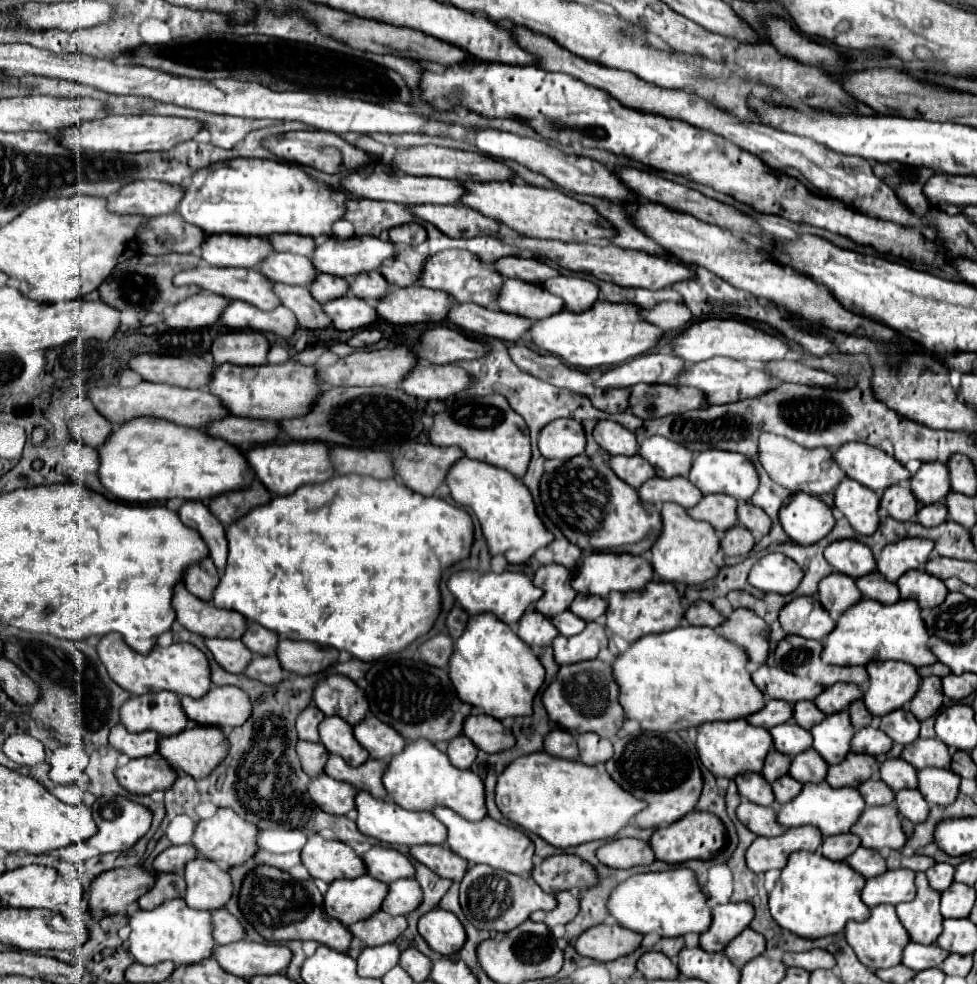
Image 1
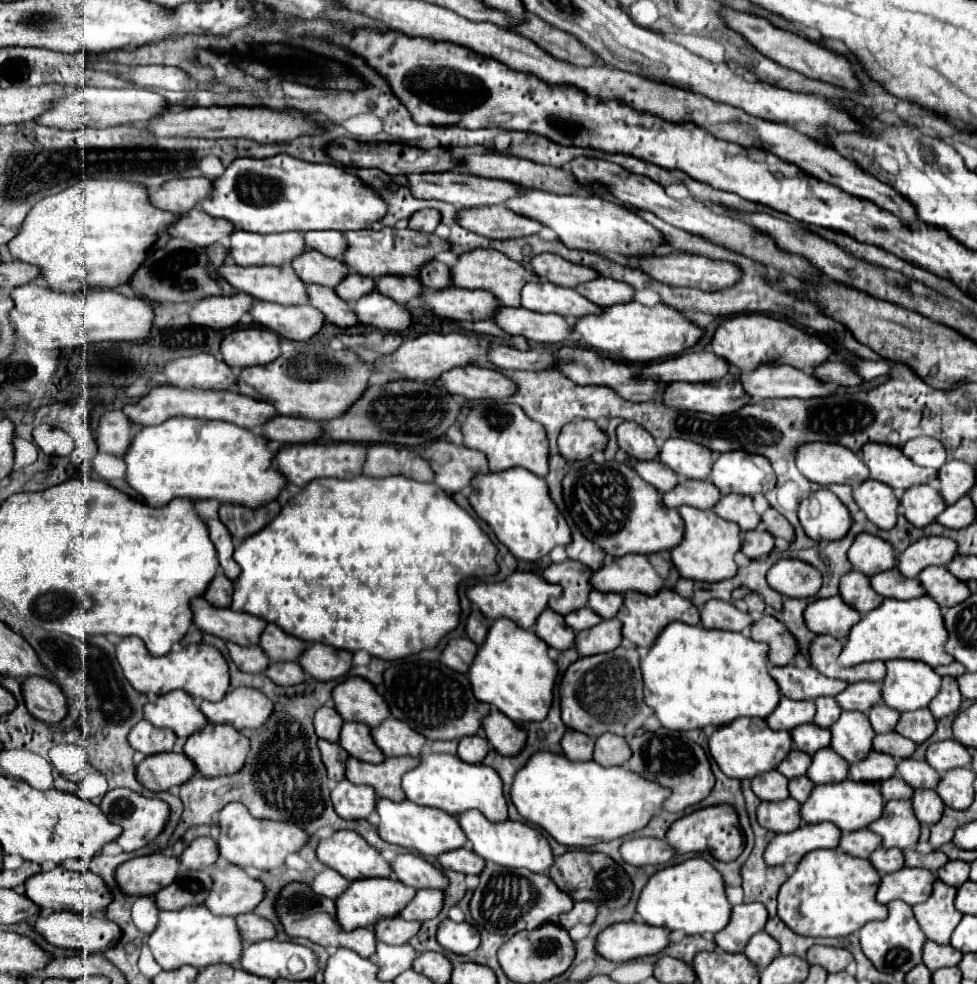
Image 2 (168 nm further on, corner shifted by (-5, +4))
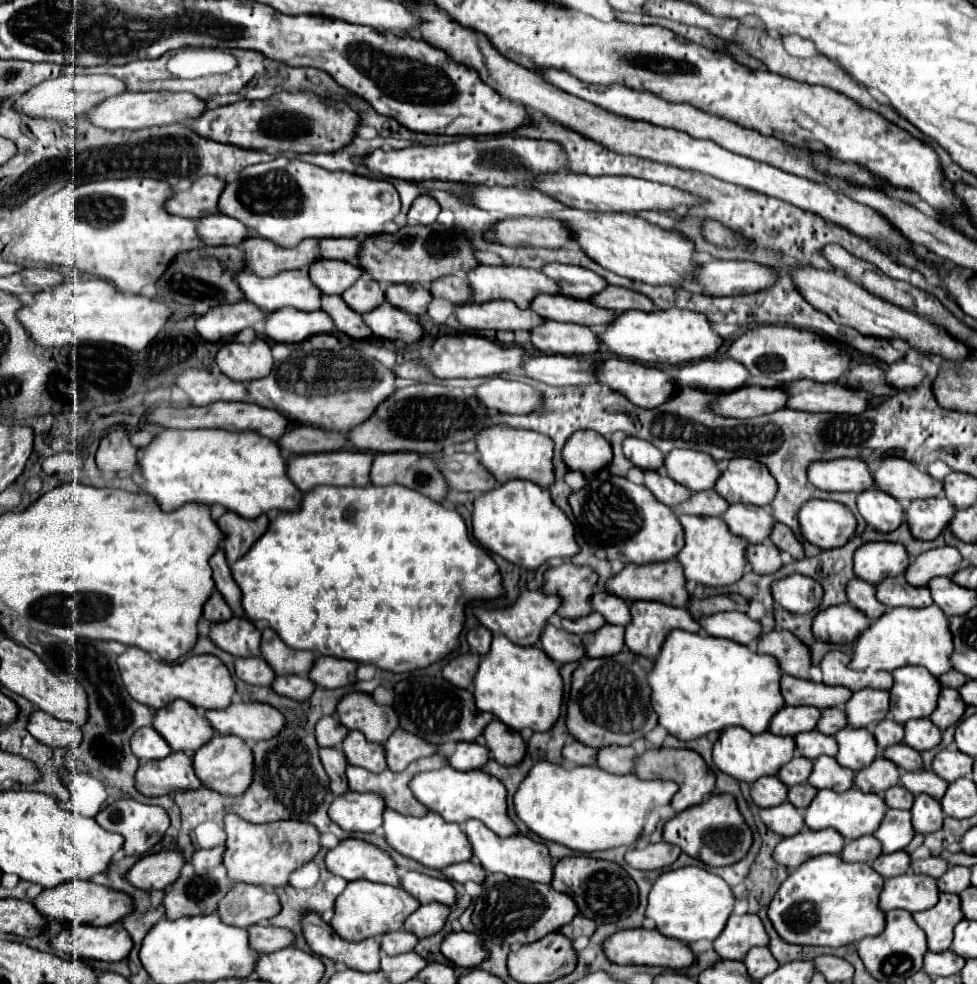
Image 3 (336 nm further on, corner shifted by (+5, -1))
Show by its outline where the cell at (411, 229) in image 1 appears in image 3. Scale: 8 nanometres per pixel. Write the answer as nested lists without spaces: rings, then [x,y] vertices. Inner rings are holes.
[[[421,195],[415,199],[415,203],[411,205],[409,211],[409,221],[411,223],[421,223],[421,225],[431,225],[437,219],[437,213],[441,211],[439,203],[429,197],[429,195]]]

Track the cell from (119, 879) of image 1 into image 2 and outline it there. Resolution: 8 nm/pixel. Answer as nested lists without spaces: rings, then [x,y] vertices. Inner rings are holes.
[[[149,854],[127,860],[115,870],[115,882],[127,896],[151,896],[173,882],[179,870],[179,858]]]

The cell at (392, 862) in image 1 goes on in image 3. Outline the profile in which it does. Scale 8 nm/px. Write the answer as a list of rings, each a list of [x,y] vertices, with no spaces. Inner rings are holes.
[[[409,871],[401,877],[401,887],[411,893],[419,903],[443,903],[447,907],[455,905],[457,897],[455,897],[455,889],[449,881],[443,879],[435,879],[423,873],[415,873]]]

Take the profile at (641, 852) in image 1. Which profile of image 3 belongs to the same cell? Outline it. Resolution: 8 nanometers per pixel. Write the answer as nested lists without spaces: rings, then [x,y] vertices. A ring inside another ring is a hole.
[[[655,843],[655,845],[647,845],[643,849],[631,849],[631,851],[627,851],[625,861],[633,869],[653,871],[653,869],[661,869],[661,867],[673,865],[679,855],[681,855],[679,847],[669,845],[669,843]]]

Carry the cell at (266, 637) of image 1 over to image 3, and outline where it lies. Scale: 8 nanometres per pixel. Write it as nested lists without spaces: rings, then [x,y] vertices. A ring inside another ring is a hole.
[[[273,629],[263,631],[261,641],[263,659],[273,667],[277,675],[309,675],[309,667],[315,663],[313,651],[297,651],[287,647]]]

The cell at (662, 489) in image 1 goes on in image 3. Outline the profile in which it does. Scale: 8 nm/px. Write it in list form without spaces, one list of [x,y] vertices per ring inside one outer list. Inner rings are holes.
[[[713,489],[709,491],[701,491],[701,493],[693,493],[691,499],[687,499],[685,503],[679,505],[679,511],[689,513],[689,515],[723,515],[725,509],[729,509],[729,503],[725,499],[721,499],[721,495],[717,495]]]

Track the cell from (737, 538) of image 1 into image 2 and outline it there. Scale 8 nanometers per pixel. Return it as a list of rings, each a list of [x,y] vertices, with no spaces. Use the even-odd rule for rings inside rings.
[[[755,528],[755,530],[743,534],[741,552],[743,552],[747,558],[763,558],[763,556],[767,556],[773,548],[775,548],[775,538],[773,538],[769,532],[761,530],[761,528]]]

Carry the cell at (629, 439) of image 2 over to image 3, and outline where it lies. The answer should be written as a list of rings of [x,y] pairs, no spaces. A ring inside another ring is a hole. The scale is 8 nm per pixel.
[[[627,437],[623,443],[623,453],[627,459],[631,459],[643,471],[663,469],[661,463],[665,461],[665,455],[657,447],[653,447],[649,441],[643,441],[637,437]]]

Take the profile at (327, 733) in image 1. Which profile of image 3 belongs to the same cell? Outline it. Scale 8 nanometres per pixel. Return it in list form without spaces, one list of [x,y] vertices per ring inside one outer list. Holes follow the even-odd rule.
[[[351,731],[347,735],[347,739],[343,741],[341,749],[343,749],[343,753],[351,765],[363,767],[363,769],[373,771],[373,773],[381,773],[387,769],[383,745],[369,743],[365,739],[365,735],[359,731]]]

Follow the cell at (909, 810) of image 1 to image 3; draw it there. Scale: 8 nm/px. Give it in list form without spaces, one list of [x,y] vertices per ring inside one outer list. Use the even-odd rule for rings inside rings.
[[[917,795],[915,797],[915,805],[911,809],[913,815],[913,827],[917,833],[931,833],[931,831],[939,831],[943,827],[943,819],[945,813],[941,811],[939,801],[935,801],[929,795]]]

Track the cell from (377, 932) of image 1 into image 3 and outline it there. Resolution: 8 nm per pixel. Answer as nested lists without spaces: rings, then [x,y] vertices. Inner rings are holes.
[[[397,931],[397,933],[385,933],[381,939],[381,949],[387,955],[399,955],[399,953],[409,953],[415,949],[419,939],[413,933],[407,931]]]

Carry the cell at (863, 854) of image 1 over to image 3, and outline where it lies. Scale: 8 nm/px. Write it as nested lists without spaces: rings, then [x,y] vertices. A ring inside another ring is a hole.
[[[895,851],[895,853],[891,853],[891,855],[879,855],[877,861],[873,863],[873,869],[875,869],[881,877],[887,879],[887,877],[897,877],[897,875],[907,873],[909,863],[911,863],[909,853],[905,853],[905,851]]]

